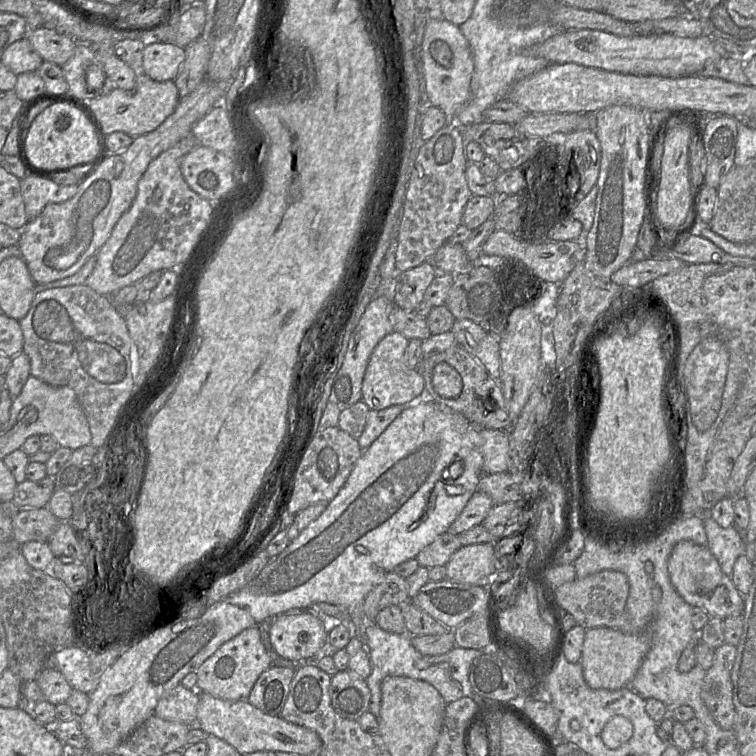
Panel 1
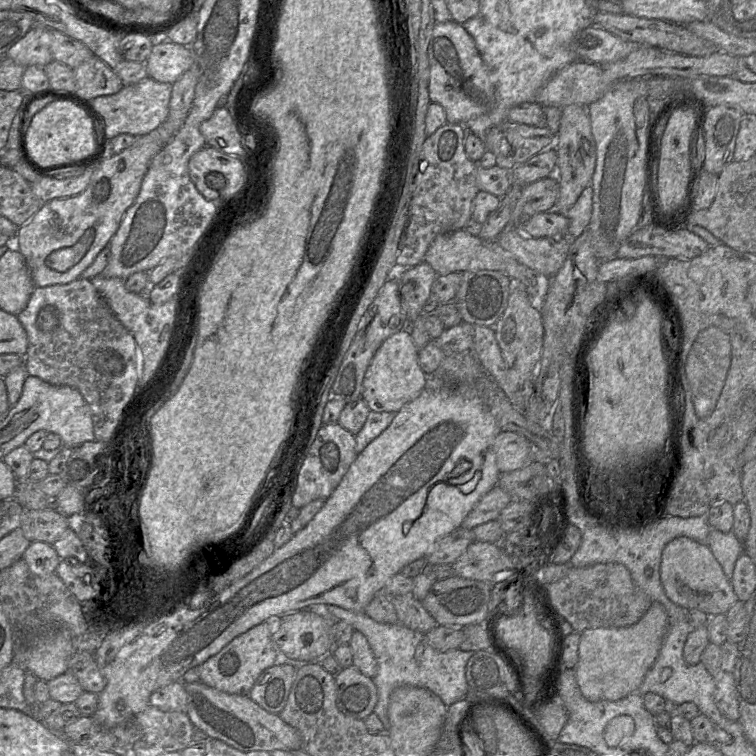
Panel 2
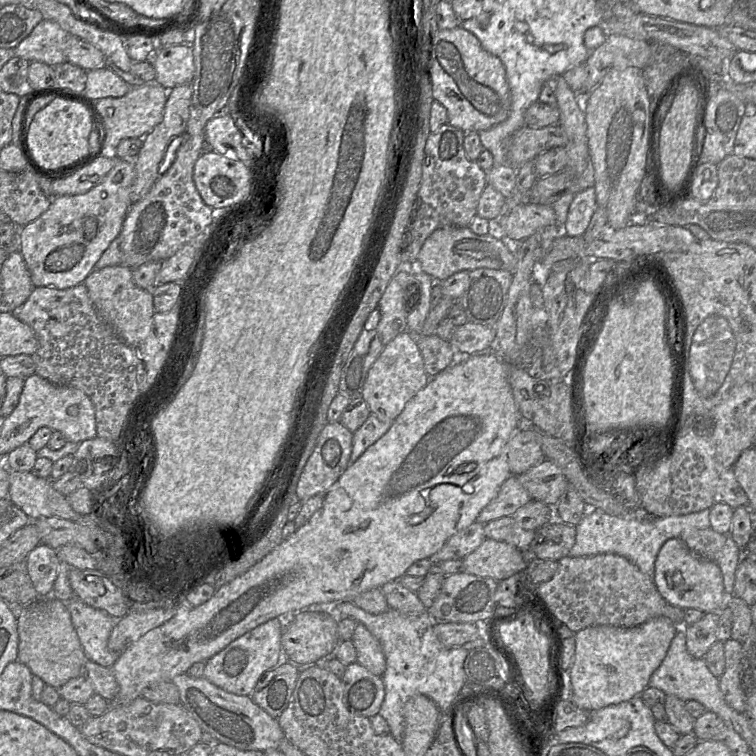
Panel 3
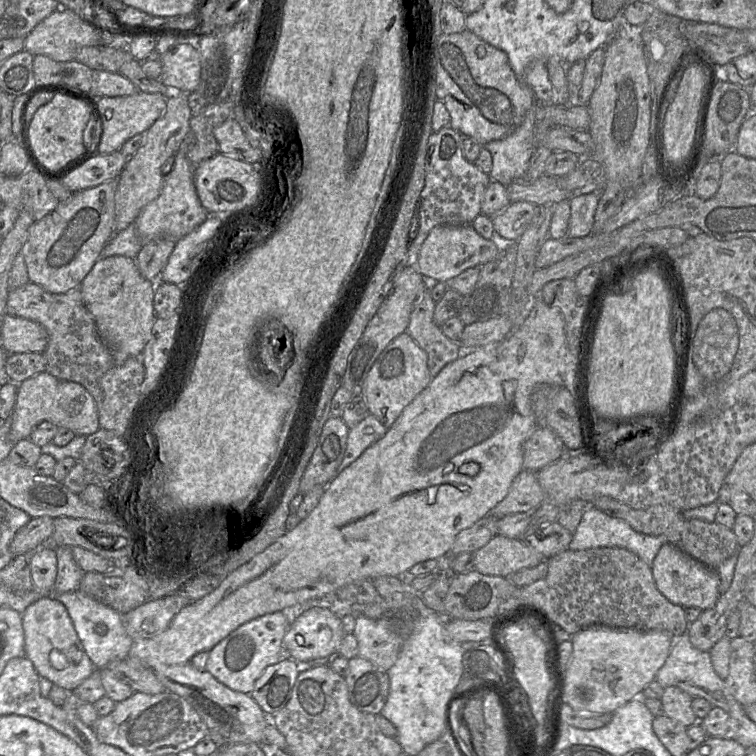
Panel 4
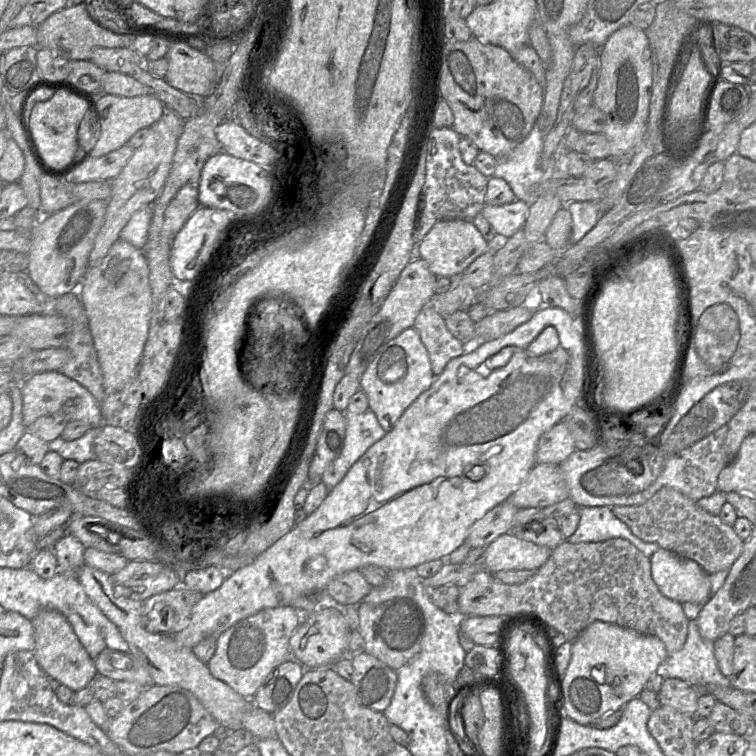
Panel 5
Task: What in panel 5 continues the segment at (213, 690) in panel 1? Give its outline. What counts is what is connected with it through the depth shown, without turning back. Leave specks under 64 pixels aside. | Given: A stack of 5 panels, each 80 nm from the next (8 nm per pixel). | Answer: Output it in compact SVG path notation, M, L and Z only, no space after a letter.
M279 606L265 608L257 613L240 620L217 636L216 650L213 657L207 663L210 673L217 679L225 682L235 692L250 699L264 681L264 679L286 659L291 658L289 640L301 623L301 613L292 606Z

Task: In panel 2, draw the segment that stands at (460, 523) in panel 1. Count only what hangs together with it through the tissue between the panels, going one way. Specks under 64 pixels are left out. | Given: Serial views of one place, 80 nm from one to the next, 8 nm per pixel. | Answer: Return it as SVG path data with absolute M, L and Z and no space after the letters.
M496 485L474 506L461 523L461 527L472 530L481 524L496 520L501 511L512 501L512 497Z

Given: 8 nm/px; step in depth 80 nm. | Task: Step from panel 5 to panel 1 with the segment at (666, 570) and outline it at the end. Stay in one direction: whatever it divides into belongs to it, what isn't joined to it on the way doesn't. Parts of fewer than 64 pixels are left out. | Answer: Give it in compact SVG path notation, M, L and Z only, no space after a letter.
M680 541L673 548L668 560L670 580L679 595L692 607L706 610L711 617L725 619L744 610L744 596L742 596L731 577L721 569L716 557L708 546L695 544L691 541Z

